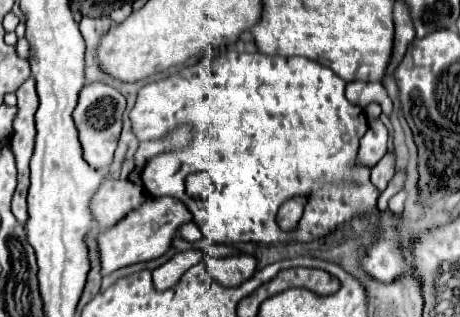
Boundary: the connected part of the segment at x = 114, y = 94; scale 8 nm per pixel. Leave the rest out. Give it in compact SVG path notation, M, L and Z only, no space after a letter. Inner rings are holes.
M93 82L87 84L81 94L79 94L79 104L73 112L73 120L77 122L77 130L81 136L81 146L85 152L85 160L89 160L89 164L93 164L93 168L101 168L107 170L113 162L113 154L117 150L117 142L121 136L121 116L125 112L125 96L105 84L105 82Z

